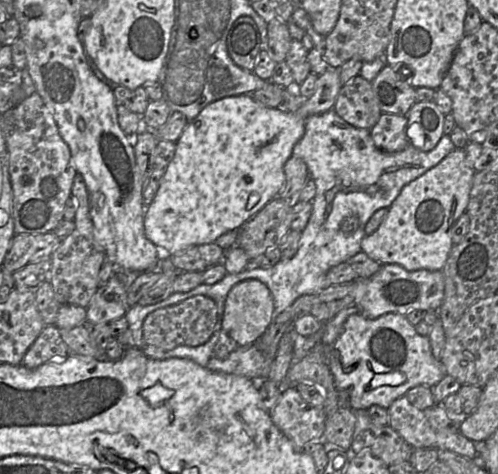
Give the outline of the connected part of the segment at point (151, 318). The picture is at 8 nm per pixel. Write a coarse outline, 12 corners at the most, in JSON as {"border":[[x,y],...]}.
{"border":[[197,295],[151,312],[146,345],[168,351],[212,336],[217,306]]}

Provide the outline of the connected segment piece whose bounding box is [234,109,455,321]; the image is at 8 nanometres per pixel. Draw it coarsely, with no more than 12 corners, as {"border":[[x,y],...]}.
{"border":[[333,109],[292,155],[316,185],[298,251],[259,280],[274,321],[361,252],[365,225],[454,149],[387,153]]}

